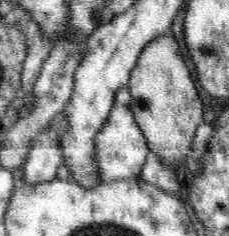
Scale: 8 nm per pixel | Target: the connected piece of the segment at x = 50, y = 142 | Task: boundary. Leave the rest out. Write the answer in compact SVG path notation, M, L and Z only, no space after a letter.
M53 130L37 134L33 138L33 146L27 162L23 164L23 182L39 184L56 178L57 168L63 162L59 135Z

